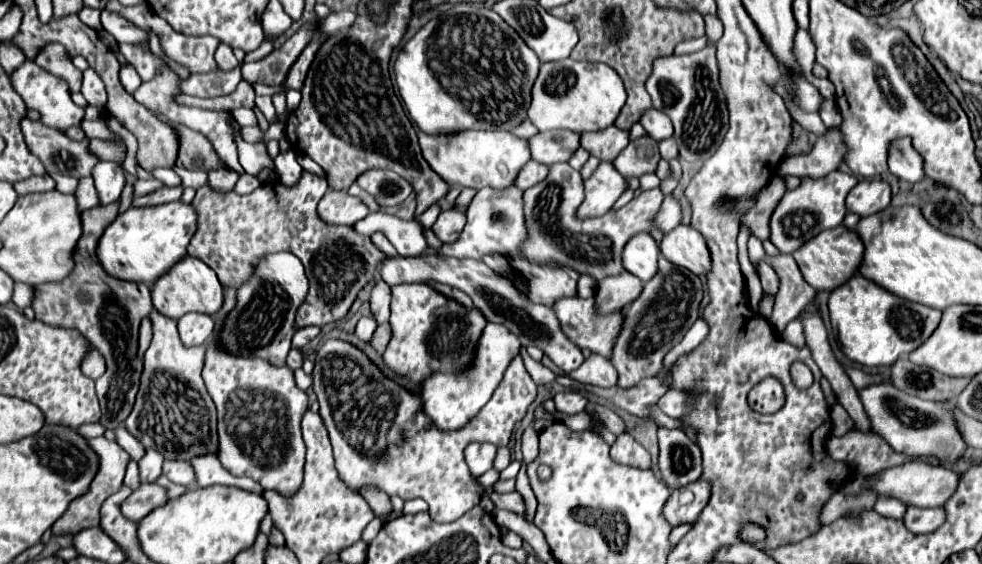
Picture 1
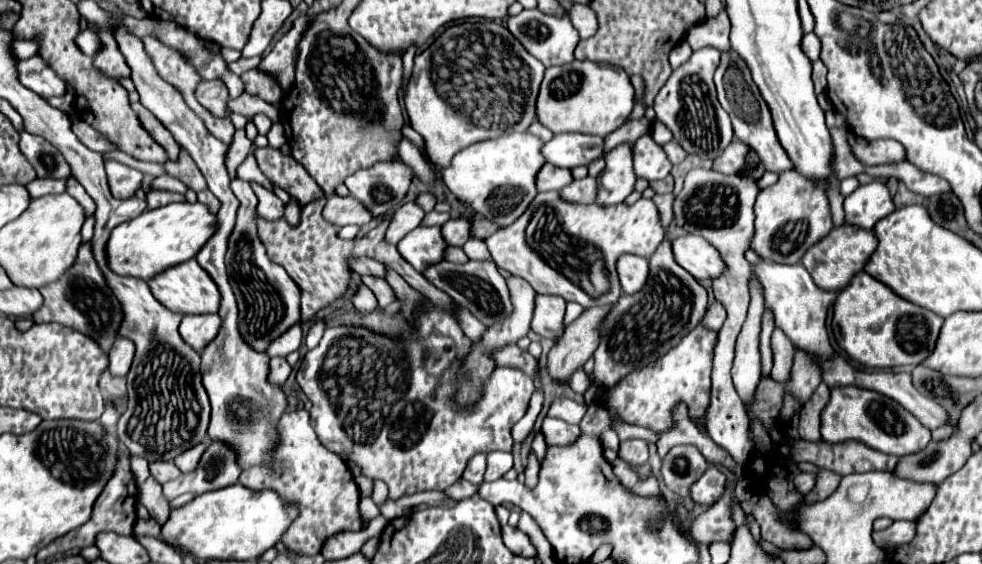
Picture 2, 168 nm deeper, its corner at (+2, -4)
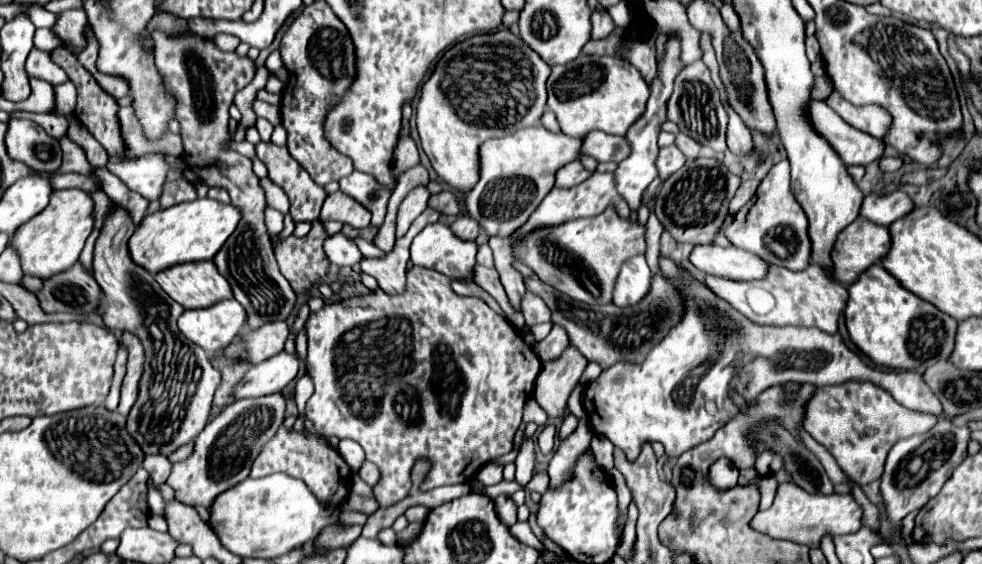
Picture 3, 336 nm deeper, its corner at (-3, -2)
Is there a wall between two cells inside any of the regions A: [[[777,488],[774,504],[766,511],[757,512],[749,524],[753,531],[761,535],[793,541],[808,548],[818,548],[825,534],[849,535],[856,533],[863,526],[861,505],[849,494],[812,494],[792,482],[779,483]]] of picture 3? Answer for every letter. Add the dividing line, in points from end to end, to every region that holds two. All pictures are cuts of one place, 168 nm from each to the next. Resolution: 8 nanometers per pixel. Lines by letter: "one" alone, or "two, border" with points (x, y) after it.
A: one

